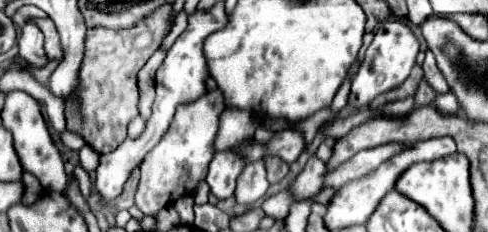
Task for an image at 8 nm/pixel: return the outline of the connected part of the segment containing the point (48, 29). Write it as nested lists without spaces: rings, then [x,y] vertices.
[[[31,19],[45,35],[45,53],[49,55],[49,59],[61,59],[63,57],[63,49],[59,45],[59,33],[53,25],[51,19]]]

